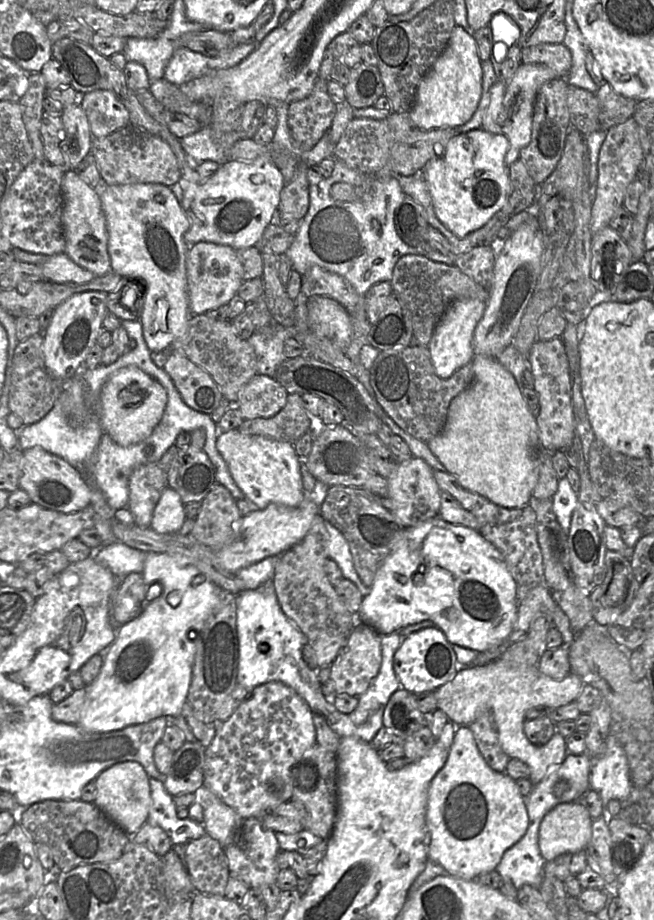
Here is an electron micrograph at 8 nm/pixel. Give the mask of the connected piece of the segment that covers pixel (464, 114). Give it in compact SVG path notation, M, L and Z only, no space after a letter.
M455 26L445 50L419 84L414 103L408 111L415 128L457 128L467 123L475 113L482 95L483 69L472 33Z

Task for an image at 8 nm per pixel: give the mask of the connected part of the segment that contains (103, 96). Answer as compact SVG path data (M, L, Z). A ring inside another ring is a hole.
M111 91L80 94L79 103L88 118L93 138L103 138L130 124L129 111Z

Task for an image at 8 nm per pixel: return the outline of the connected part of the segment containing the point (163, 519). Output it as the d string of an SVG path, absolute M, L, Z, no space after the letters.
M170 487L164 489L154 509L150 528L161 534L178 533L185 520L185 504Z

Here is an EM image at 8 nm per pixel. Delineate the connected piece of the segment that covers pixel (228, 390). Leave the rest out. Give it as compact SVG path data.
M206 314L192 315L186 333L172 348L205 370L215 381L223 397L236 402L242 387L257 374L256 355L251 344L239 338L229 320L215 320Z

